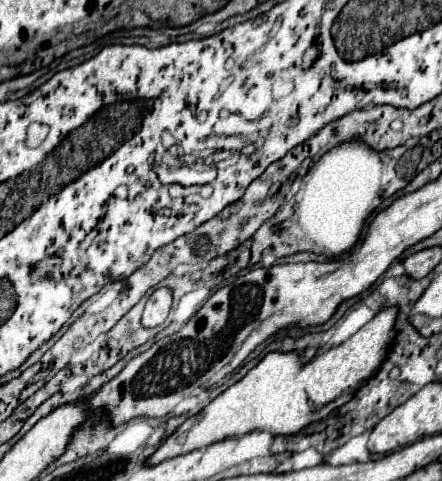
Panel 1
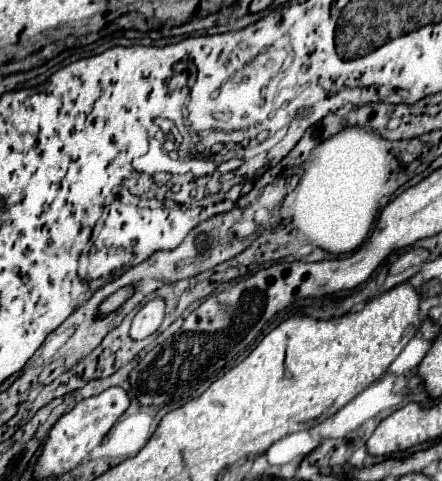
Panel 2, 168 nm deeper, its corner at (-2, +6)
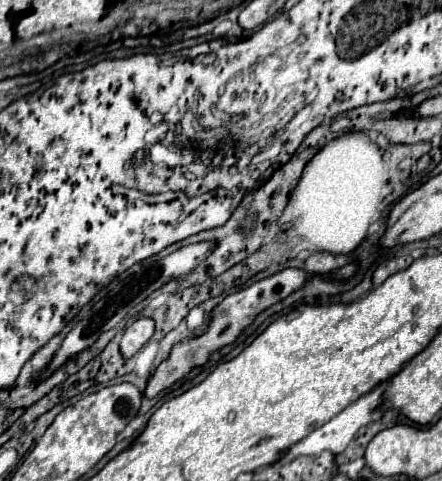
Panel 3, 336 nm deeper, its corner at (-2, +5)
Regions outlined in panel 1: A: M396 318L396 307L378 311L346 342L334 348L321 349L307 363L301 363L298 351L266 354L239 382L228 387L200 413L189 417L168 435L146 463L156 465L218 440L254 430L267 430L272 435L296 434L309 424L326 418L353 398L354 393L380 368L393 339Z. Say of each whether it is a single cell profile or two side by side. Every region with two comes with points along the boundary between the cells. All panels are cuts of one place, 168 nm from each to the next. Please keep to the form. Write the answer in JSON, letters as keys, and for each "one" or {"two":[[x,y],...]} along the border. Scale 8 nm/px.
{"A":"one"}

